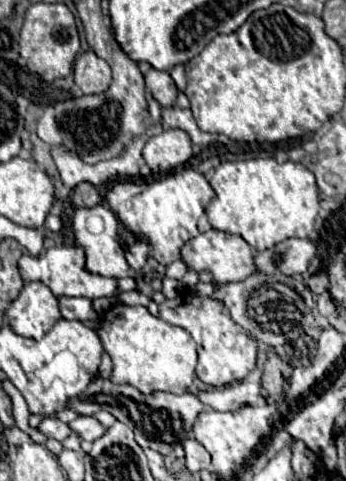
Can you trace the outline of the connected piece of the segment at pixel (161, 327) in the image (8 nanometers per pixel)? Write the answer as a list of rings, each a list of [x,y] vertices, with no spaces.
[[[116,303],[100,317],[98,335],[114,363],[110,377],[112,383],[132,385],[144,395],[152,391],[182,395],[192,385],[196,369],[196,343],[188,331],[150,315],[146,307],[128,307],[124,303]]]

